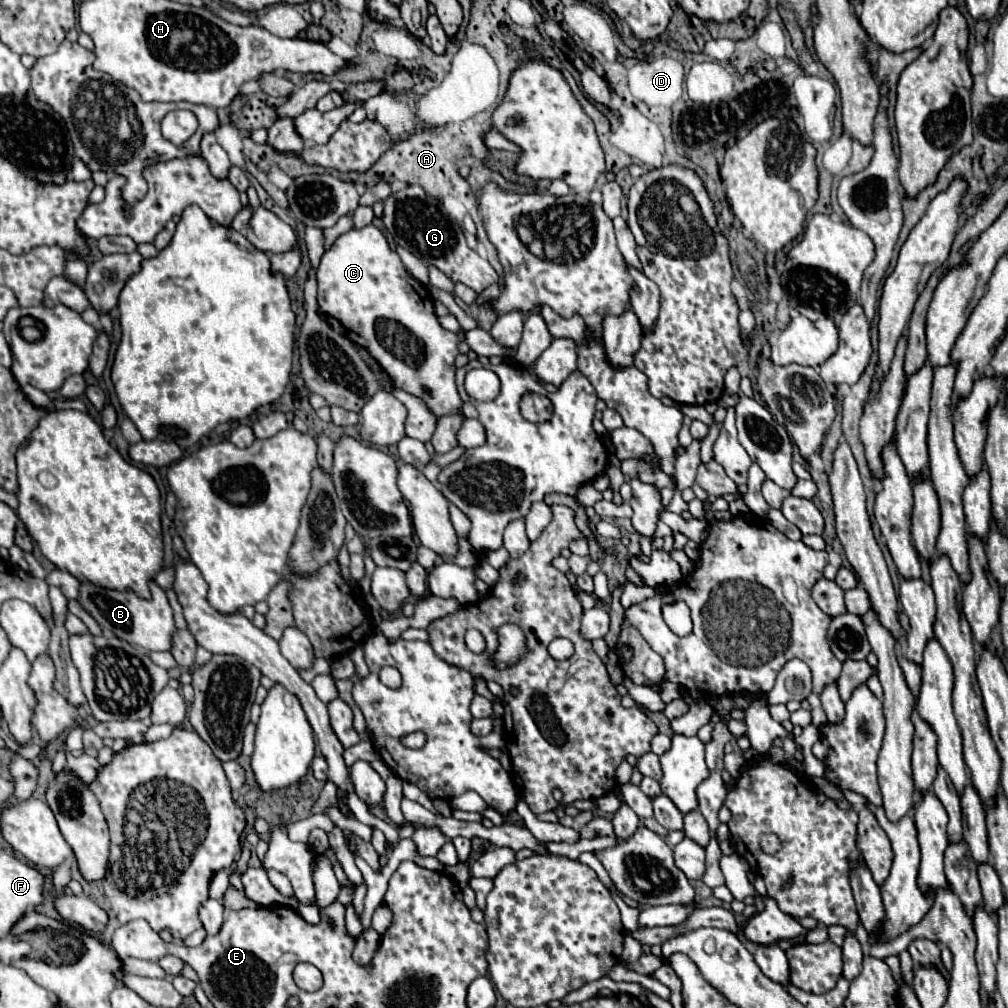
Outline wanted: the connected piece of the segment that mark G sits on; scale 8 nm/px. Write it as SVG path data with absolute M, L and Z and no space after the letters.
M407 187L407 189L401 189L393 195L389 195L385 201L381 219L385 223L385 229L389 231L389 237L393 237L393 241L399 247L409 249L409 251L413 251L415 257L423 259L425 263L435 265L451 281L463 283L477 293L481 293L485 287L497 283L499 277L497 277L495 269L491 267L491 263L467 247L461 225L457 221L453 221L451 217L447 217L441 211L439 199L427 195L421 187Z

